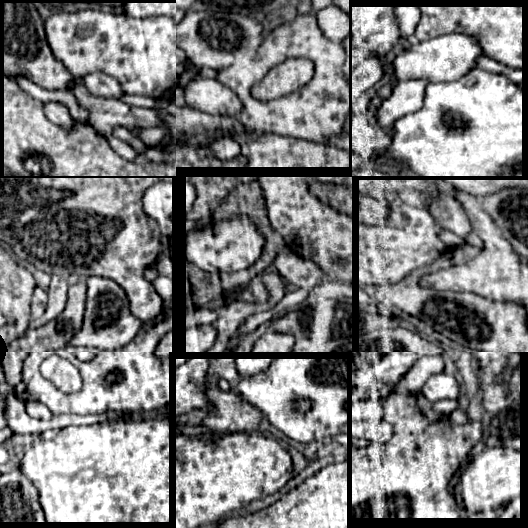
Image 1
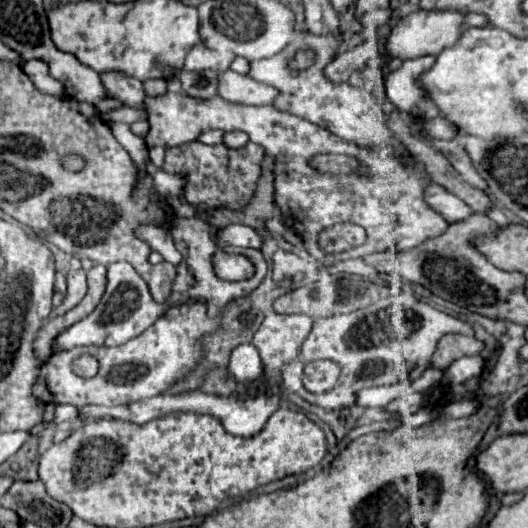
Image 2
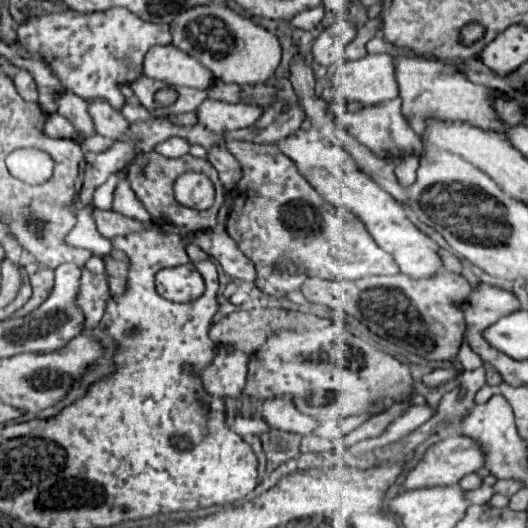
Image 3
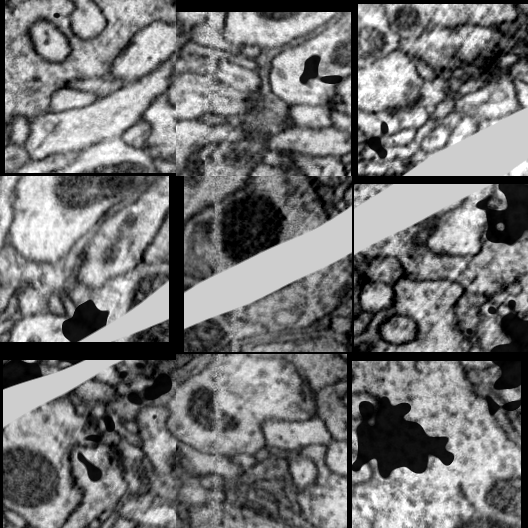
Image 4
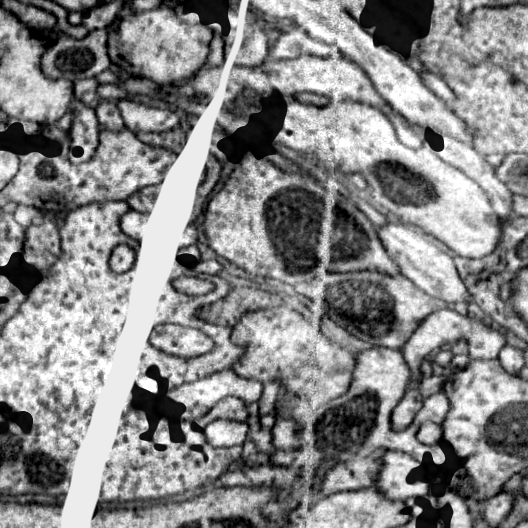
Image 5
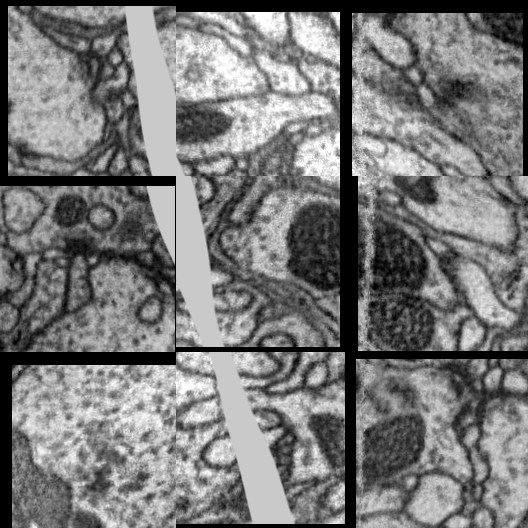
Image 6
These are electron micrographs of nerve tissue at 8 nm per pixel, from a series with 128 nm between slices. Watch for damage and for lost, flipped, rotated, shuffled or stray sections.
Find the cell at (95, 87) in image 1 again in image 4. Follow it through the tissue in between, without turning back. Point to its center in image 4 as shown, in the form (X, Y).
(438, 138)

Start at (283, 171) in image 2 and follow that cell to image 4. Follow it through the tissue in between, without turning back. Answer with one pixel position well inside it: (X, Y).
(271, 240)

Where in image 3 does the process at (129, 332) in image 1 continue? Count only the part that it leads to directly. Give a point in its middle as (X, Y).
(49, 328)

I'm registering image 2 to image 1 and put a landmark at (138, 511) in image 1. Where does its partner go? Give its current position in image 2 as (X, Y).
(172, 500)

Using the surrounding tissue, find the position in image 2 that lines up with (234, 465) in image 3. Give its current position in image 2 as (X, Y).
(304, 443)

